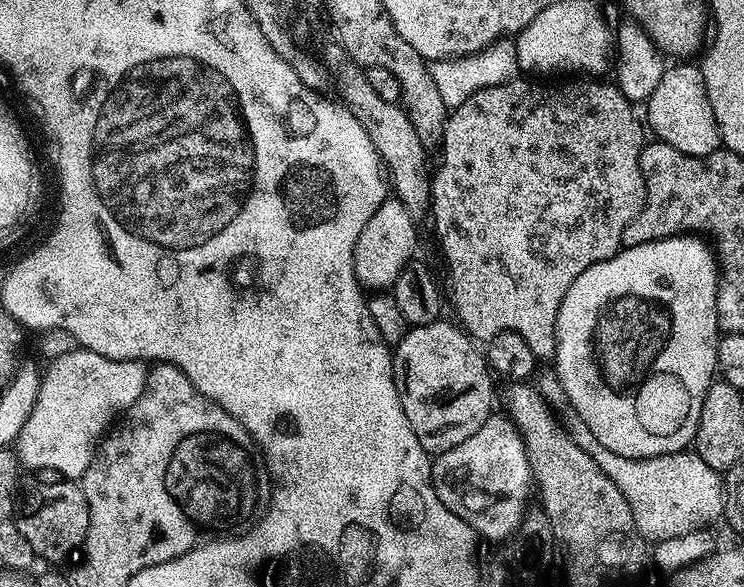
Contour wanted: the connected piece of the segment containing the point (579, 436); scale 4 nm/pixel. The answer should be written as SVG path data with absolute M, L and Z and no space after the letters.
M586 427L573 432L572 440L590 456L594 462L614 482L626 498L632 511L636 528L645 541L657 542L678 535L690 534L705 526L711 520L720 520L724 506L724 486L721 473L715 472L695 451L671 452L661 456L647 456L644 460L635 460L619 456L617 452L606 450L594 434Z

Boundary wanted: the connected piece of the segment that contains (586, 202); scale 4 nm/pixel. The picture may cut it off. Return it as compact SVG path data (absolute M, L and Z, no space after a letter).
M513 78L507 80L504 84L490 86L486 90L478 90L478 94L474 94L466 102L459 104L449 115L444 126L444 139L442 141L444 153L440 156L440 169L437 172L433 171L431 173L430 215L432 214L432 224L436 227L436 240L440 243L440 252L444 255L444 264L448 267L448 288L452 291L452 304L456 307L457 316L455 316L455 319L460 327L477 342L487 342L503 332L516 332L522 338L526 338L526 346L530 346L530 350L537 358L541 361L551 361L556 354L556 319L558 318L558 310L562 306L562 298L566 298L566 290L570 290L570 286L574 286L574 278L578 278L578 274L582 274L582 270L586 270L603 260L609 260L610 257L615 256L620 251L622 247L620 239L626 230L626 226L630 226L632 219L642 210L644 205L644 179L640 169L640 150L646 143L646 137L644 137L645 129L642 127L641 117L640 120L636 117L636 112L632 109L635 107L633 107L627 95L615 83L599 84L596 81L599 79L596 78L576 78L573 79L576 80L573 84L548 84L552 82L536 82L540 84L531 84L528 80L531 79Z

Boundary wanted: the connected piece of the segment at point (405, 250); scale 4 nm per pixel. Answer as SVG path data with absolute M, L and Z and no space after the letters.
M385 198L382 206L374 210L370 222L362 226L354 246L354 270L361 285L368 290L388 290L396 283L398 274L417 255L416 224L414 215L397 198Z

